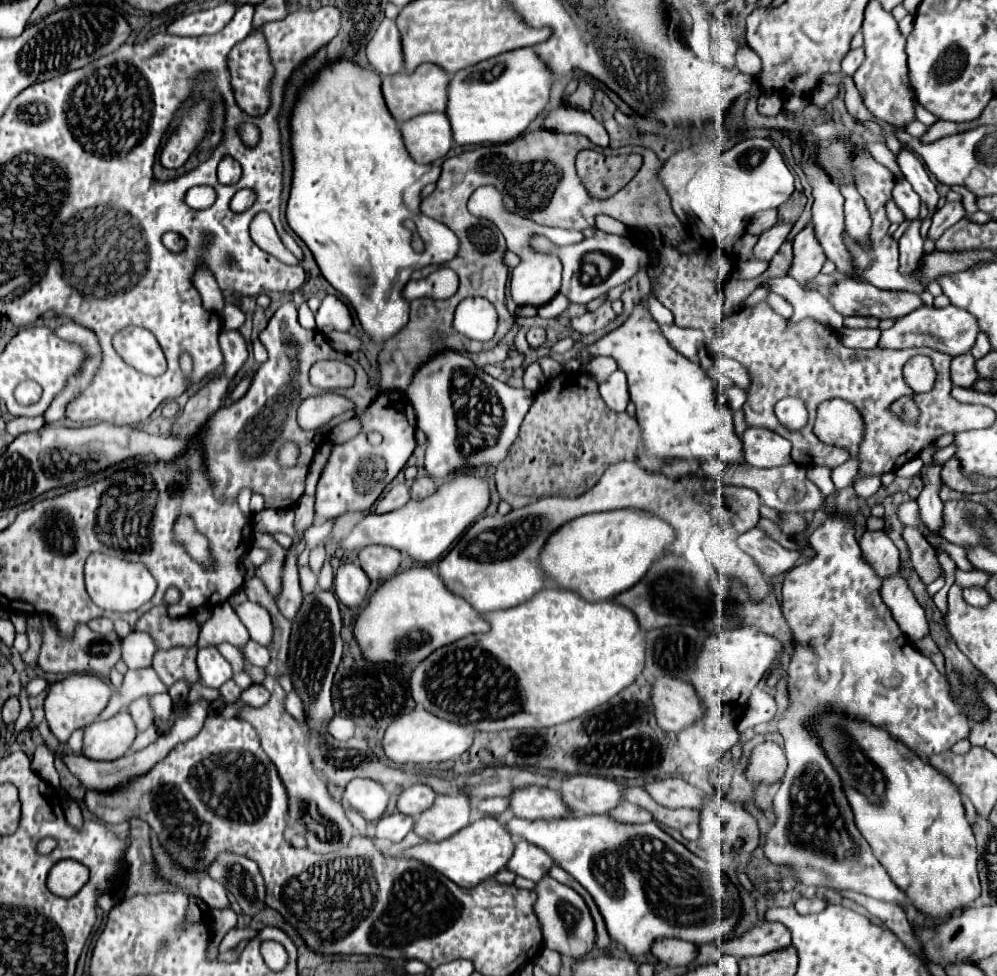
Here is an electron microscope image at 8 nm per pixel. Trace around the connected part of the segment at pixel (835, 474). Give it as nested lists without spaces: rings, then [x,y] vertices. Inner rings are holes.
[[[852,455],[852,459],[848,459],[848,463],[842,463],[840,467],[836,467],[832,471],[832,481],[834,481],[836,489],[844,489],[844,487],[852,485],[852,481],[858,477],[858,467],[860,467],[860,461],[856,455]]]

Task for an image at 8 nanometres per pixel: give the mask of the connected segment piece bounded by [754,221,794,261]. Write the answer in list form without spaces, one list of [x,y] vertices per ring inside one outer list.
[[[782,221],[782,223],[776,223],[772,229],[764,231],[760,235],[756,247],[754,247],[754,257],[770,261],[774,257],[774,253],[780,249],[780,245],[788,239],[792,227],[794,227],[794,223],[784,223]]]

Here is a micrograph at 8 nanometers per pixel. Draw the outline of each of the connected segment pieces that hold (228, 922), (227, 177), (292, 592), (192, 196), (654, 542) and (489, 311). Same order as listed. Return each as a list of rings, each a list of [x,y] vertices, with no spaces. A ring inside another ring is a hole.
[[[211,909],[211,933],[212,941],[208,949],[208,959],[217,958],[220,939],[224,937],[237,924],[237,915],[232,909]]]
[[[226,157],[226,159],[220,161],[220,165],[218,165],[218,181],[220,181],[222,185],[238,183],[240,175],[242,175],[242,169],[240,169],[240,165],[238,165],[234,159]]]
[[[288,551],[286,563],[284,563],[284,571],[282,571],[282,593],[278,599],[278,607],[280,613],[286,619],[294,619],[296,611],[300,611],[300,603],[302,603],[304,595],[300,591],[300,583],[298,583],[298,569],[296,569],[296,555],[292,551]]]
[[[192,187],[186,191],[184,195],[184,203],[190,207],[190,209],[208,209],[216,199],[216,193],[212,187]]]
[[[614,509],[604,513],[588,513],[574,519],[572,523],[566,523],[548,539],[548,545],[542,551],[540,563],[544,571],[552,575],[552,583],[558,583],[570,591],[578,591],[588,601],[606,601],[634,587],[648,573],[648,567],[652,567],[652,563],[656,563],[660,555],[668,553],[668,545],[672,545],[674,539],[676,539],[676,533],[672,525],[652,515],[650,511]]]
[[[470,297],[464,299],[454,313],[454,327],[480,327],[480,335],[474,331],[470,333],[474,339],[490,339],[496,331],[496,309],[492,307],[492,303],[488,303],[484,297]],[[486,321],[486,323],[482,323]]]

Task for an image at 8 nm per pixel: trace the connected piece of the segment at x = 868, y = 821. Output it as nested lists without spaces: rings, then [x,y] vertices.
[[[820,715],[820,723],[816,727],[824,755],[828,755],[828,761],[832,767],[836,767],[840,781],[844,781],[844,793],[848,795],[856,827],[870,843],[876,859],[880,859],[892,881],[912,899],[912,903],[922,913],[930,917],[956,913],[974,901],[980,895],[980,881],[976,871],[978,853],[972,827],[964,815],[958,787],[942,771],[936,771],[922,759],[916,759],[908,747],[896,743],[896,739],[892,739],[888,731],[880,731],[880,727],[870,727],[870,723],[856,723],[856,719],[848,719],[848,715]]]

